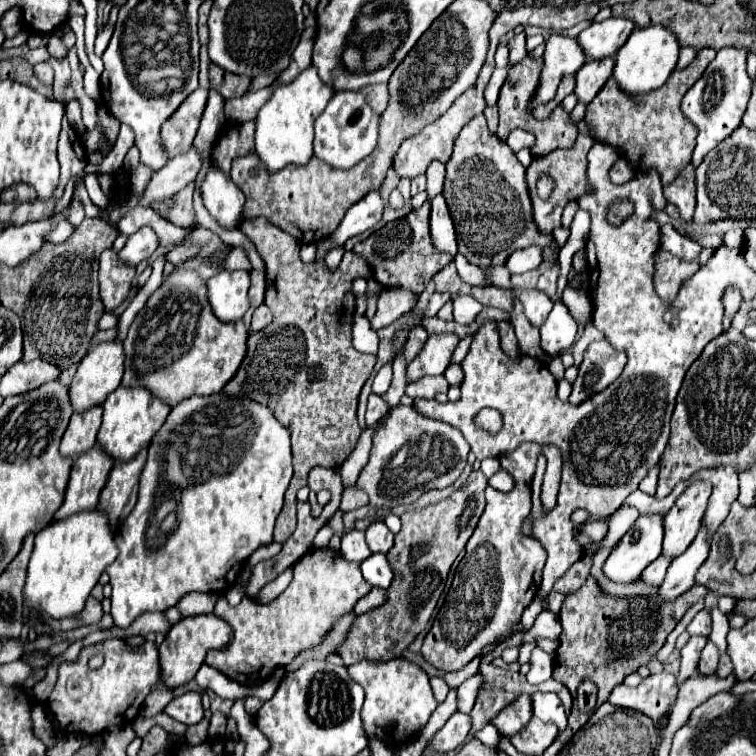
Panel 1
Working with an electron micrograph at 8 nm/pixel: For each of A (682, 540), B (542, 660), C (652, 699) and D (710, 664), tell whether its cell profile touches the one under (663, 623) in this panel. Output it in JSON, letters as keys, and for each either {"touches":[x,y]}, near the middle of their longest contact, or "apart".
{"A":"apart","B":{"touches":[553,666]},"C":{"touches":[613,689]},"D":"apart"}

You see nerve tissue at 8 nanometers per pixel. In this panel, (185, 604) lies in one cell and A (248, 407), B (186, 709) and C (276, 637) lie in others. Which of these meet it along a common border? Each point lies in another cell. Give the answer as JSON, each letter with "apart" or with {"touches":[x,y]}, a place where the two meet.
{"A":{"touches":[197,591]},"B":"apart","C":{"touches":[215,604]}}

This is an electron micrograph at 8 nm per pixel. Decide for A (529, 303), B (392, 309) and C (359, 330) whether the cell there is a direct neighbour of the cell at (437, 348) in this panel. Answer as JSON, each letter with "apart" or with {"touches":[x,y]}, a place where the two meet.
{"A":"apart","B":"apart","C":"apart"}

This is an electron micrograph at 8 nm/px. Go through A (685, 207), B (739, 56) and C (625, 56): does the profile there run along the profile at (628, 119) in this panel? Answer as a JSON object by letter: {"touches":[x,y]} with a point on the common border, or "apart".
{"A":{"touches":[677,174]},"B":{"touches":[685,114]},"C":{"touches":[646,91]}}

